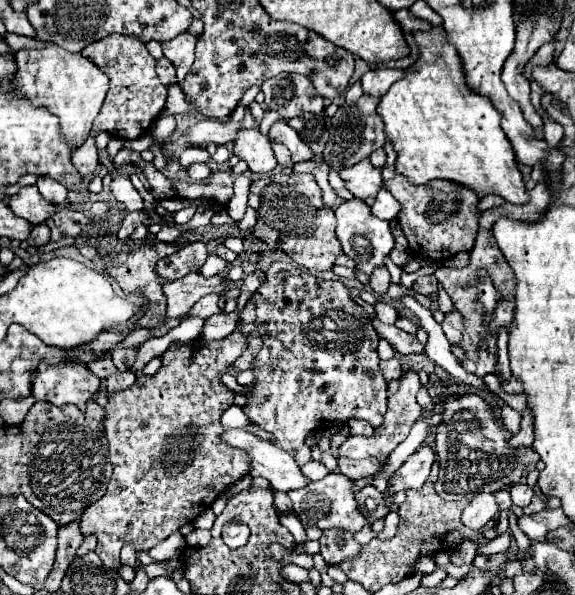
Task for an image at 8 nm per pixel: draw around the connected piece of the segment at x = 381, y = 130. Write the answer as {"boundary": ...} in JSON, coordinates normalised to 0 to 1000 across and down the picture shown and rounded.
{"boundary":[[[631,158],[621,175],[607,175],[607,171],[597,171],[590,178],[590,185],[583,188],[583,195],[576,198],[576,212],[586,212],[583,222],[576,222],[576,232],[565,245],[565,255],[562,255],[562,269],[579,282],[579,286],[593,286],[593,279],[614,279],[635,266],[642,266],[642,259],[656,249],[666,249],[670,239],[673,239],[673,229],[670,229],[670,212],[666,212],[666,202],[663,195],[656,192],[656,175],[659,175],[659,165],[649,165],[649,161],[638,161]]]}

